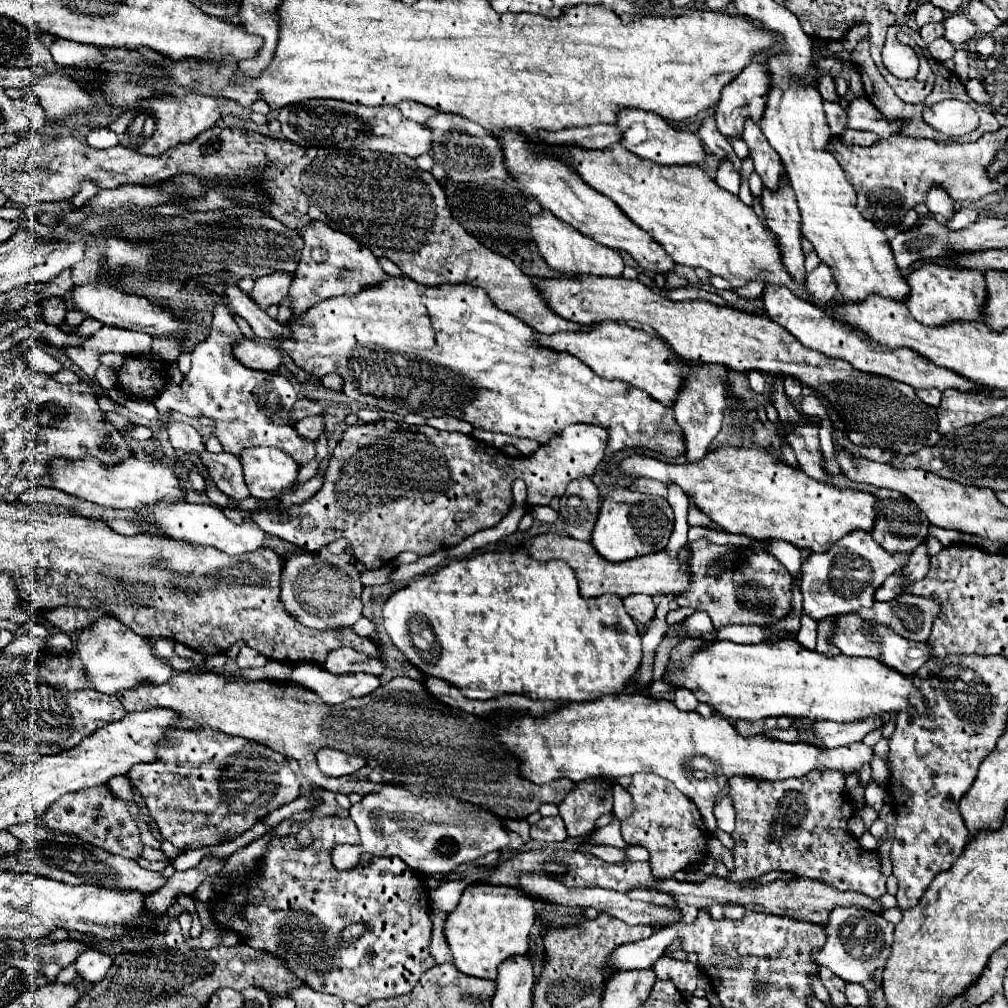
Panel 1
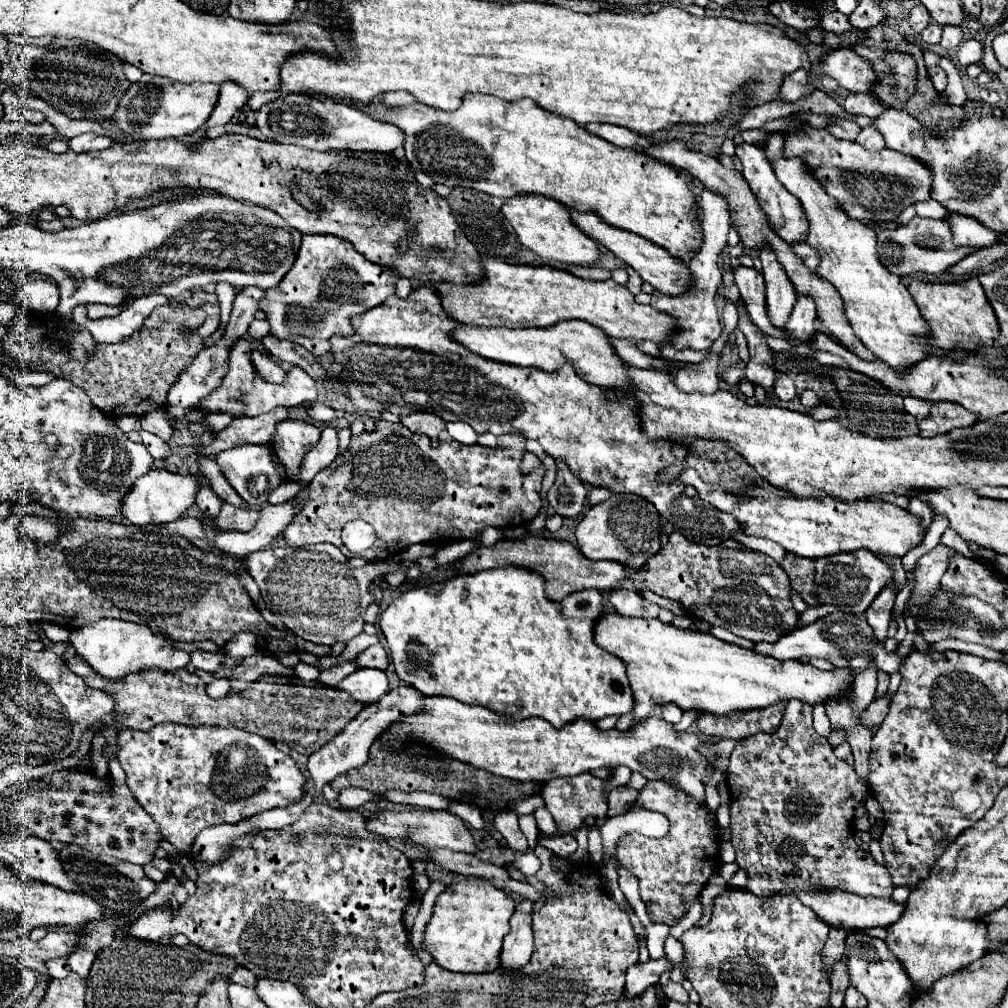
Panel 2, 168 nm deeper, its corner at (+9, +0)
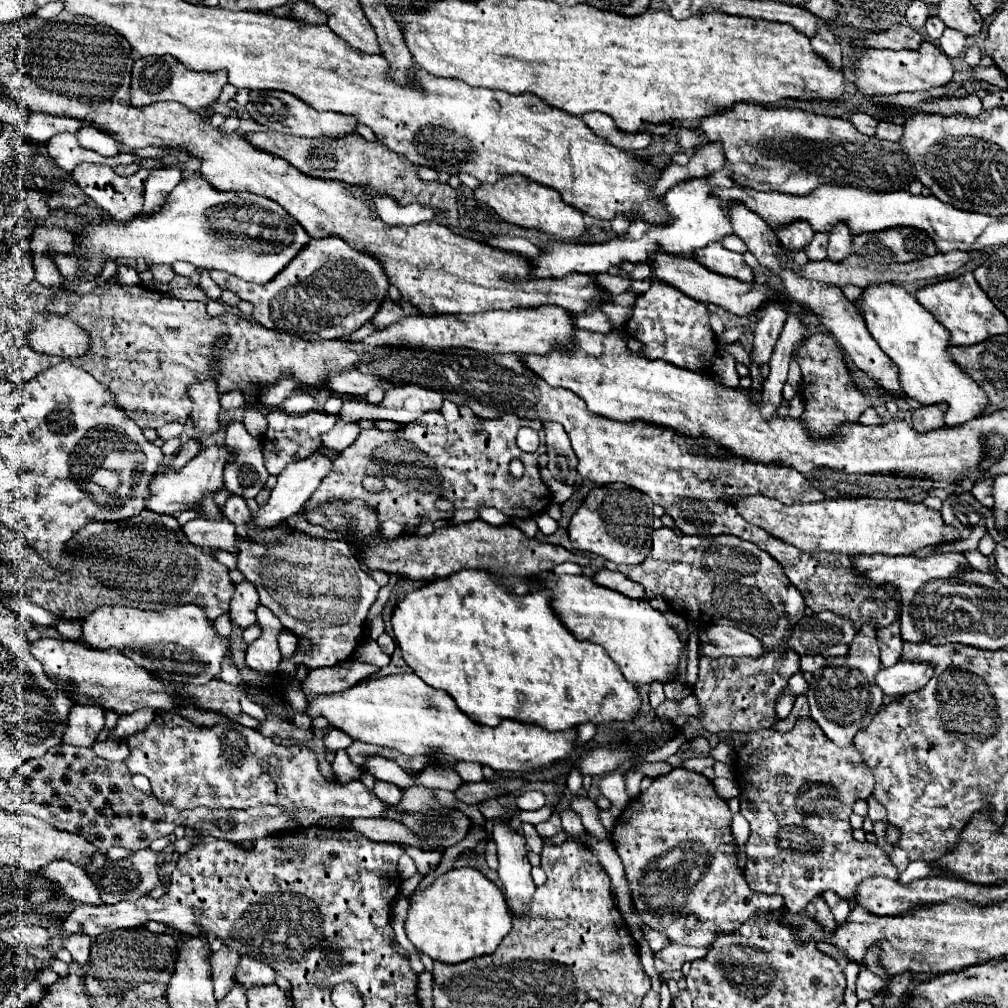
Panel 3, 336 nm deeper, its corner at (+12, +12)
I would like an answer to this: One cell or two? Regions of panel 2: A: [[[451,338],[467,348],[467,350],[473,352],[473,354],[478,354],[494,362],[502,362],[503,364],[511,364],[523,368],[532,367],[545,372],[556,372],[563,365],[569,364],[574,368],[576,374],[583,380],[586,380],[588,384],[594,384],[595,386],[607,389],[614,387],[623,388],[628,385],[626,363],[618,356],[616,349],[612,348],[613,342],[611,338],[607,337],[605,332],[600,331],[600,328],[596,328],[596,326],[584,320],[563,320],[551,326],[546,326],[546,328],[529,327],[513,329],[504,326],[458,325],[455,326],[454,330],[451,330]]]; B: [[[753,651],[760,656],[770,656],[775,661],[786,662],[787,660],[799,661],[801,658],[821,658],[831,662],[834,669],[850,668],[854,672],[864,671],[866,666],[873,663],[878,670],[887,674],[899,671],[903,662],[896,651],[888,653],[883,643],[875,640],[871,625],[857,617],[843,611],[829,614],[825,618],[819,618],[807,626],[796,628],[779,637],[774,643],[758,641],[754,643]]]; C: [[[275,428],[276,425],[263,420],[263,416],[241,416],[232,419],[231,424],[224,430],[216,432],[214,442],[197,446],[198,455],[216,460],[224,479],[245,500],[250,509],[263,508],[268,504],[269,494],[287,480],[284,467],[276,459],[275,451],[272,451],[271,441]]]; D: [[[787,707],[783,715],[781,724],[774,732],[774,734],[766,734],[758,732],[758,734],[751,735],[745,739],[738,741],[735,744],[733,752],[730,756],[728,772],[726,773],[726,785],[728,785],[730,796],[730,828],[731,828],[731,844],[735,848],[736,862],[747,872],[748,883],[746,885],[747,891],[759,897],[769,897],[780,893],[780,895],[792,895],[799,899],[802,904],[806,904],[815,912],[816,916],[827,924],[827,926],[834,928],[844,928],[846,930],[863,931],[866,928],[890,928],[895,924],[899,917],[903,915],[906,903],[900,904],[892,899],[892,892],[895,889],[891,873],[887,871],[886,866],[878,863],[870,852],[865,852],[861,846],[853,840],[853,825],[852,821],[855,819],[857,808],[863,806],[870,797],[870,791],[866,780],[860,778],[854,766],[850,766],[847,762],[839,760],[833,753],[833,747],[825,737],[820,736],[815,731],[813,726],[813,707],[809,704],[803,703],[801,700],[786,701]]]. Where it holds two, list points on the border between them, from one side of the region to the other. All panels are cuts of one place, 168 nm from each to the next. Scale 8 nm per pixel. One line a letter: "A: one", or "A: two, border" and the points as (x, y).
A: one
B: one
C: two, border (270, 443), (239, 444), (221, 450), (214, 459)
D: two, border (780, 893), (785, 889), (840, 889), (859, 895), (877, 895), (879, 897), (891, 898)

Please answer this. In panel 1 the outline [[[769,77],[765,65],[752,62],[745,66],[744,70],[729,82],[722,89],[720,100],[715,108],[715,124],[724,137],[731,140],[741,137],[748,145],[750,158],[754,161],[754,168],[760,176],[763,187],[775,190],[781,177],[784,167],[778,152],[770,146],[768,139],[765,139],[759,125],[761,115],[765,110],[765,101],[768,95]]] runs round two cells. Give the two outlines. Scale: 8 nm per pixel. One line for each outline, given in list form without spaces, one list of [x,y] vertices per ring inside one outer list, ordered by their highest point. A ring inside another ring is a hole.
[[[752,62],[722,89],[720,100],[715,108],[715,124],[724,137],[731,140],[741,137],[744,123],[747,119],[759,123],[765,110],[765,101],[768,95],[769,77],[765,65]]]
[[[747,119],[741,138],[748,145],[750,158],[754,161],[755,172],[760,176],[763,187],[775,190],[783,177],[784,167],[778,152],[765,139],[759,123]]]

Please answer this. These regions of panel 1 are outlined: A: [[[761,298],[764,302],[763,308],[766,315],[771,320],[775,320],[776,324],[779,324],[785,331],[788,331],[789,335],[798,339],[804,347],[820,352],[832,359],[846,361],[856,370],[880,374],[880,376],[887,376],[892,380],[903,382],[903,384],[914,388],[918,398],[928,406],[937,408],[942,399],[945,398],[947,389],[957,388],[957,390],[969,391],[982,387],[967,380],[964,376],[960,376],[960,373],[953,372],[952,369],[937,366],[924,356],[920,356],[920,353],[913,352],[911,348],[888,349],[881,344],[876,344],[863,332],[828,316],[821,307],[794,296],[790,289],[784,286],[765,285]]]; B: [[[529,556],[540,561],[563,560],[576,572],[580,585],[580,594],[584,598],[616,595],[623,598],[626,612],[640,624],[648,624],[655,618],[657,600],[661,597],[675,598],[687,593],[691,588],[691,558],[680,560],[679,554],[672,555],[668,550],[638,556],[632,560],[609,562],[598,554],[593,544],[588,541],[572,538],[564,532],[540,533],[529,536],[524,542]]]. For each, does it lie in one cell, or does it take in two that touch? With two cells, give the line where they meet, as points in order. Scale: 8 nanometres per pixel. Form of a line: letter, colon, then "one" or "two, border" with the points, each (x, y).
A: two, border (915, 390), (917, 388), (936, 387), (944, 394)
B: two, border (623, 598), (630, 594), (645, 594), (656, 598)

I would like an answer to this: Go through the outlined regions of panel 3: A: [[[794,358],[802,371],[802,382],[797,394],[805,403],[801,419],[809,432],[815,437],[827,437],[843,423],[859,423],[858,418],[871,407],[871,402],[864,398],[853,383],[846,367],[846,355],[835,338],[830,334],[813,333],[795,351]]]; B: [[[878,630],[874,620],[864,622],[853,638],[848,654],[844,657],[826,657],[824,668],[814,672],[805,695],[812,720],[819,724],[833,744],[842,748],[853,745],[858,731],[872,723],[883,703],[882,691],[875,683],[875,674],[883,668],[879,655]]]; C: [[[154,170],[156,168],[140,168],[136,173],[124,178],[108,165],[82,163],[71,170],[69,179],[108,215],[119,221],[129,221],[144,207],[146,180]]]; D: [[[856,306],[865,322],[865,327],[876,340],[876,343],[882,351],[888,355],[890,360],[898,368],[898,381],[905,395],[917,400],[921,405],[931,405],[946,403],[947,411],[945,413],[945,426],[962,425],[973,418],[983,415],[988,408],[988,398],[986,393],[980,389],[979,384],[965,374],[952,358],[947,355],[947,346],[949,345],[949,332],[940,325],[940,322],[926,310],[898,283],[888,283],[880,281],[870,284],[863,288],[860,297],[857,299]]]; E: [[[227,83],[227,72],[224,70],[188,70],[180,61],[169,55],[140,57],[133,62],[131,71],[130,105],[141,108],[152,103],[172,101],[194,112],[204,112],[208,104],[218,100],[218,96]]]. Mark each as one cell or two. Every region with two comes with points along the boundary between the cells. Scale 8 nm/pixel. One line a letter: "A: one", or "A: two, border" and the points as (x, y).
A: one
B: one
C: one
D: one
E: one

